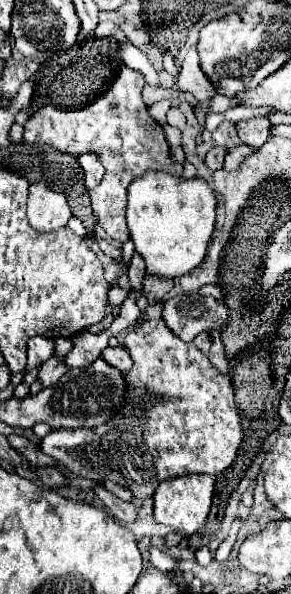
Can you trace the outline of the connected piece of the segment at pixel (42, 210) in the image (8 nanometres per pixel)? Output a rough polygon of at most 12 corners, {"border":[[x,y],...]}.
{"border":[[45,183],[29,187],[27,219],[45,233],[71,217],[65,195]]}

